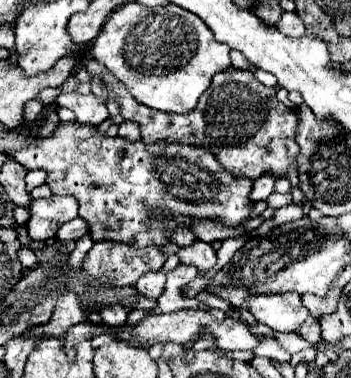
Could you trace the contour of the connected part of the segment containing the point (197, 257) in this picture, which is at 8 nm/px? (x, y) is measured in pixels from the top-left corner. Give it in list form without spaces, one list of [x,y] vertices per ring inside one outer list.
[[[195,240],[191,246],[179,248],[177,256],[179,256],[179,260],[183,264],[195,264],[199,268],[199,272],[211,270],[215,266],[215,262],[217,262],[213,246],[207,244],[207,242],[201,242],[201,240]]]

